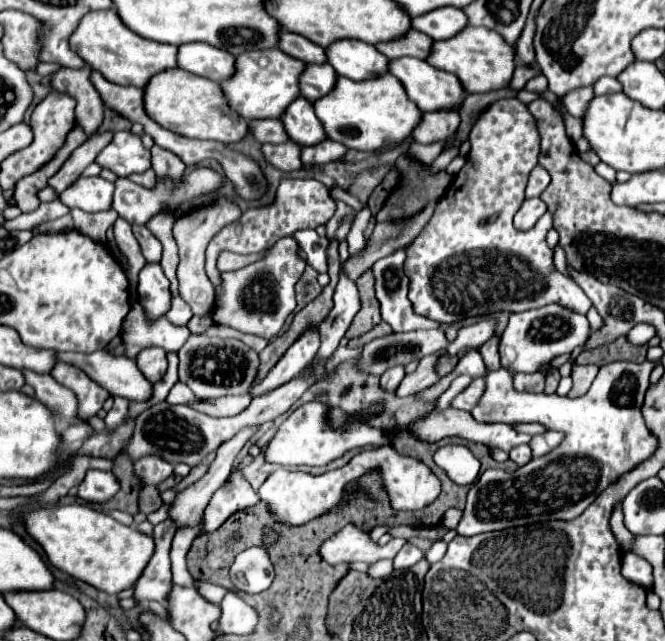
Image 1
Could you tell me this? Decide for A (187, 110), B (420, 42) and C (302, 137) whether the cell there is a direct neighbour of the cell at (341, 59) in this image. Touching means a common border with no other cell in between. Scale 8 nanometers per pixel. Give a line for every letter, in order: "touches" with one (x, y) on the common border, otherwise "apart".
A: apart
B: touches (382, 52)
C: apart

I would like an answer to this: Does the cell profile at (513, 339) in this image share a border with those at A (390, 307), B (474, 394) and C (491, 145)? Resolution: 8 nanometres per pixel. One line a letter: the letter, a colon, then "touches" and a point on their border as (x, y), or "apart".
A: apart
B: apart
C: touches (551, 303)

